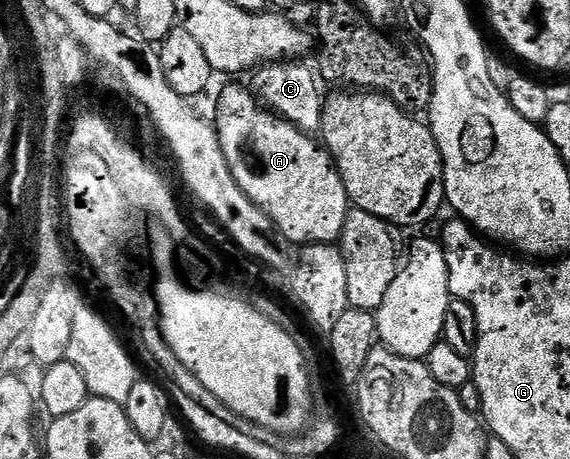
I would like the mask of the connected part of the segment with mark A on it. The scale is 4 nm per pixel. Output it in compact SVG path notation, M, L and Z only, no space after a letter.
M231 84L219 96L215 104L213 125L220 140L220 150L224 152L236 185L268 217L274 231L295 246L304 244L330 244L343 235L343 223L349 211L347 191L335 162L326 148L315 144L310 135L293 126L282 116L263 107L253 95L250 87L242 88Z

